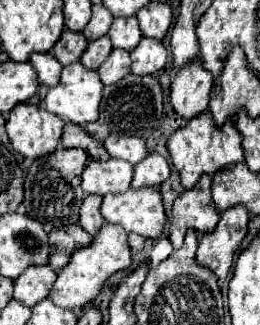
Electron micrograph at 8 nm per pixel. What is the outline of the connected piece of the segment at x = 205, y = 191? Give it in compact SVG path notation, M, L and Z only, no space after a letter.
M211 176L199 178L197 186L185 190L173 204L171 224L169 224L169 240L173 248L183 246L183 238L187 230L195 232L213 232L219 222L219 212L211 198Z

